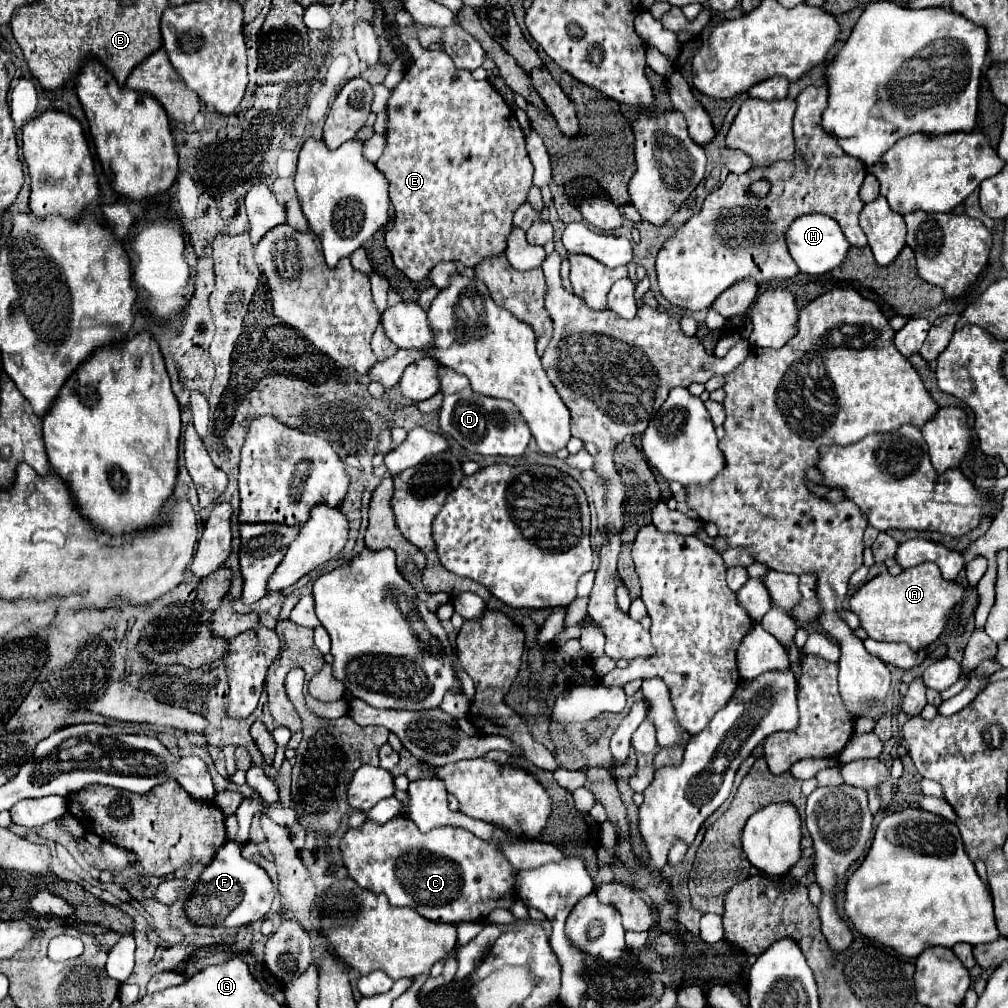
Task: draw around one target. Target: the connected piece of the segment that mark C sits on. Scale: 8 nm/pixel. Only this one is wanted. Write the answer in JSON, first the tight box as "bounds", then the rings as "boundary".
{"bounds":[339,815,517,925],"boundary":[[[397,815],[383,825],[365,821],[361,827],[349,829],[341,837],[339,849],[343,855],[343,865],[347,867],[349,875],[359,883],[359,887],[369,889],[373,893],[385,893],[391,905],[411,907],[419,915],[435,923],[457,925],[463,921],[487,921],[493,909],[511,909],[517,899],[515,877],[505,855],[497,849],[495,843],[483,841],[461,827],[435,827],[423,833],[415,827],[415,823],[411,823],[411,819],[407,819],[405,815]]]}

